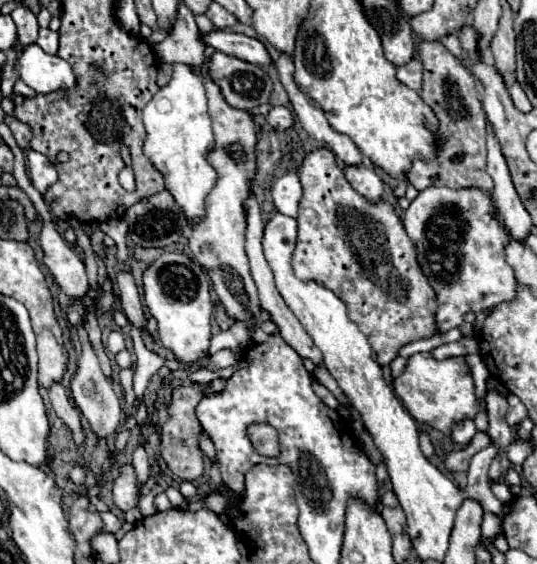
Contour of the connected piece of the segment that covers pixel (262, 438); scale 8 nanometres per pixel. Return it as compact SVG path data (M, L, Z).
M251 426L249 438L259 454L279 456L279 438L273 426Z

